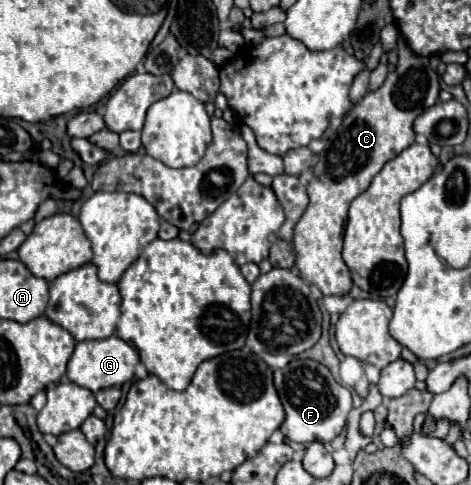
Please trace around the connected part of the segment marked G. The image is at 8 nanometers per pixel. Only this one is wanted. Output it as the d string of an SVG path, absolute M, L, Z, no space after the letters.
M110 336L104 340L84 340L76 344L76 350L68 362L68 372L66 376L78 384L84 386L92 392L112 388L112 386L122 386L124 382L130 382L134 378L134 368L138 364L138 350L118 336Z

